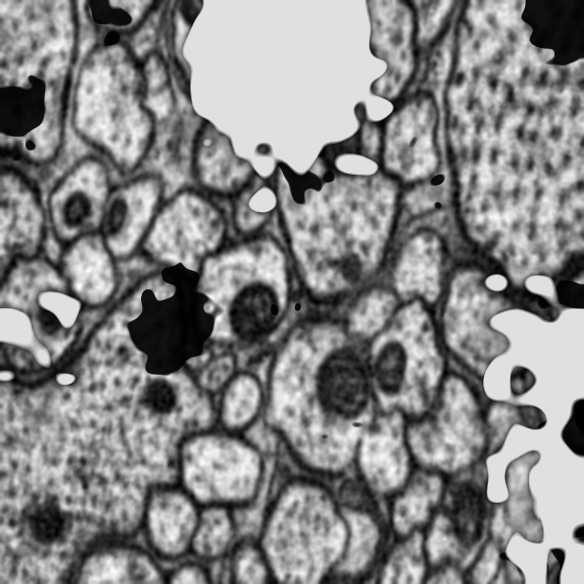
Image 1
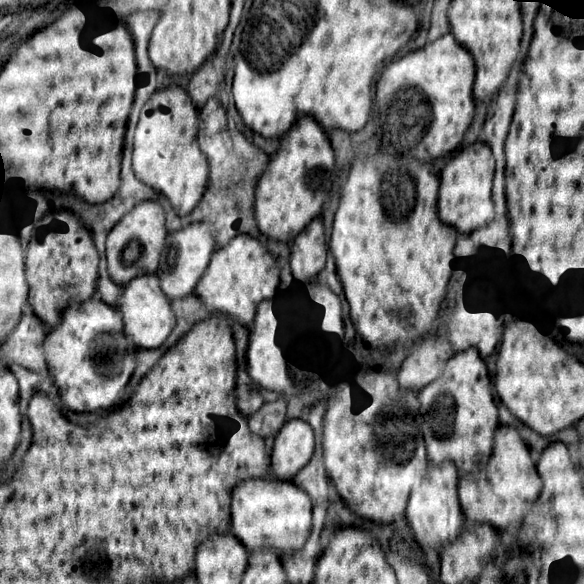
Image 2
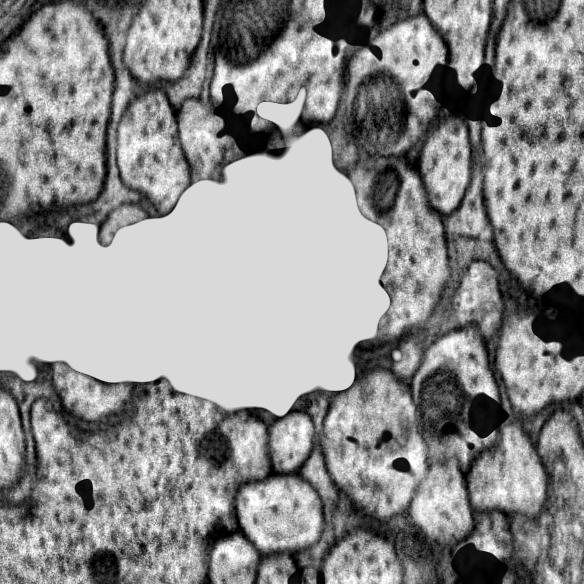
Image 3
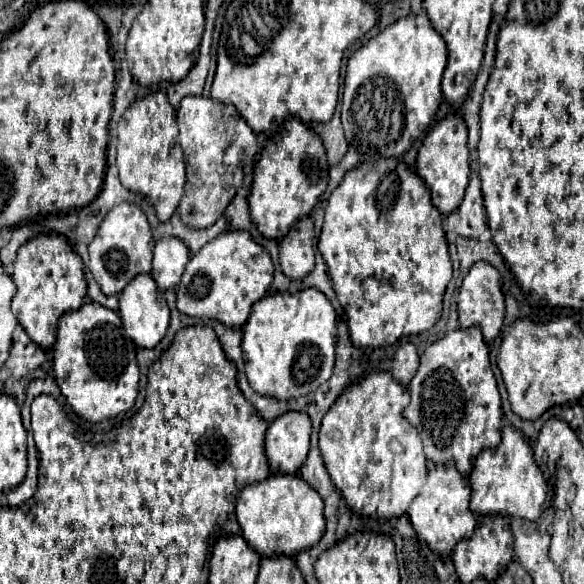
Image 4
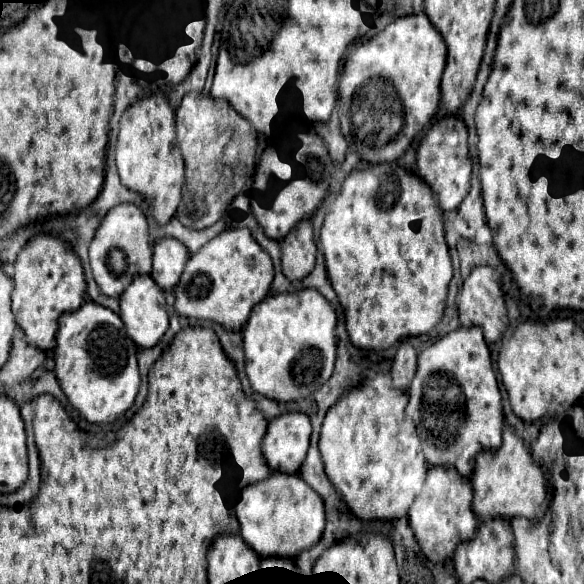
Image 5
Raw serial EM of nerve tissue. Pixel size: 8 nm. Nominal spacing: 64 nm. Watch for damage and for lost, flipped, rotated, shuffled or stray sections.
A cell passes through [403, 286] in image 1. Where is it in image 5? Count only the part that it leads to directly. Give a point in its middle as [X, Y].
[483, 304]

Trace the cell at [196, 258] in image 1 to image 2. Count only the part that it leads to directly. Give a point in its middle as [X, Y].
[244, 275]

